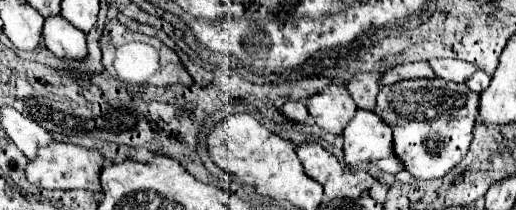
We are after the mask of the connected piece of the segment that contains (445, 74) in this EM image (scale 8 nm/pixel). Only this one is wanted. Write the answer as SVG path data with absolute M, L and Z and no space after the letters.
M444 58L444 60L430 60L430 66L434 68L434 74L442 80L450 82L466 82L478 68L466 60L454 60L454 58Z

